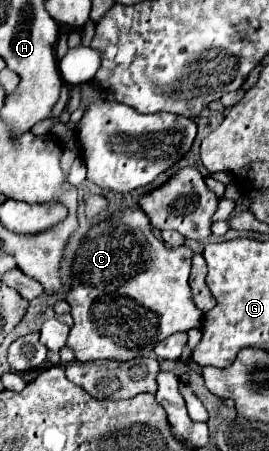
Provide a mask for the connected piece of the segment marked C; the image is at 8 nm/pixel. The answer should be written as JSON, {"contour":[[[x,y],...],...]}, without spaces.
{"contour":[[[120,207],[108,219],[92,227],[82,239],[72,263],[72,289],[66,295],[72,307],[74,327],[68,335],[68,347],[74,349],[76,359],[118,359],[130,361],[136,357],[148,357],[154,345],[172,333],[190,331],[202,323],[202,311],[190,299],[188,273],[192,265],[192,251],[188,247],[172,249],[154,237],[150,221],[142,209]]]}

